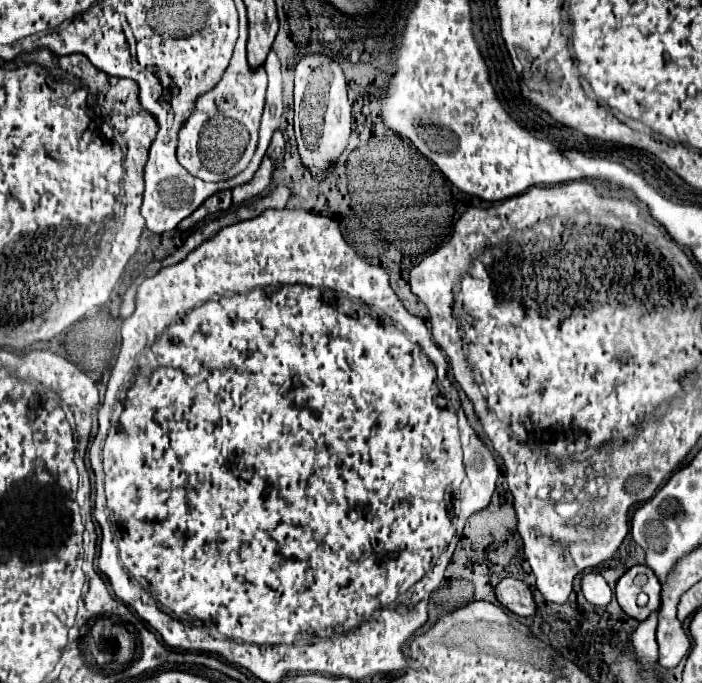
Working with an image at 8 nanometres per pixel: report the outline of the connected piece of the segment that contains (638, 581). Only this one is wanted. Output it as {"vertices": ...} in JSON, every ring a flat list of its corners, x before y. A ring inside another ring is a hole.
{"vertices":[[644,564,632,566,616,582,616,600,626,616,638,622,646,620,652,612,660,608,660,582,656,580,656,574],[640,592,646,592,650,596,650,604,646,608,638,608,636,604,636,596]]}

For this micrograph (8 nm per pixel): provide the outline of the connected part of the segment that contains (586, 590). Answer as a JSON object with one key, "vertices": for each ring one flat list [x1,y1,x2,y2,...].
{"vertices":[[588,572,582,576,580,580,580,586,582,586,582,594,584,598,594,604,594,606,606,606,610,604,612,600,612,590,610,586,606,584,606,580,602,578,602,574,598,572]]}

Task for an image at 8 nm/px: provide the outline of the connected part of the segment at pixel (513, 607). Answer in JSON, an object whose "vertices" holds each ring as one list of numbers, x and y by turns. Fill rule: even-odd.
{"vertices":[[504,578,496,586,496,598,504,608,514,612,516,616,534,616,536,614,536,604,534,604,532,592,522,580]]}

